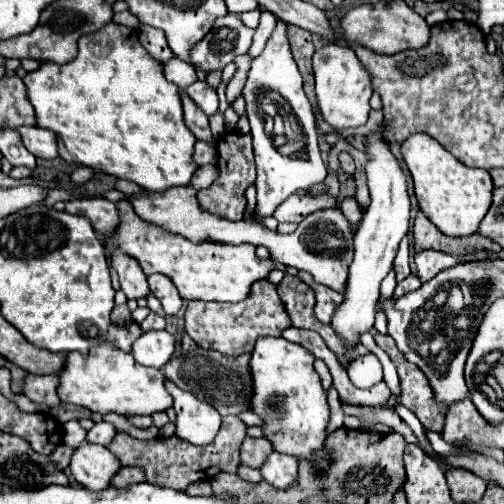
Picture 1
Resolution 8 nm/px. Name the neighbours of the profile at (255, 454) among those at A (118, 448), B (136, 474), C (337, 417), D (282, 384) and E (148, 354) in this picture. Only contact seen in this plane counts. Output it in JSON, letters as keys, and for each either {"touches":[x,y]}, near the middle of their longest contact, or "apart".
{"A":{"touches":[240,450]},"B":"apart","C":"apart","D":{"touches":[269,442]},"E":"apart"}

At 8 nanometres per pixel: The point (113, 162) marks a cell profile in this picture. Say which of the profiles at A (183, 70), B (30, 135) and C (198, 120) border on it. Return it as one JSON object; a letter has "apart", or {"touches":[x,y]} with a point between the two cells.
{"A":{"touches":[167,79]},"B":{"touches":[55,134]},"C":{"touches":[183,117]}}

